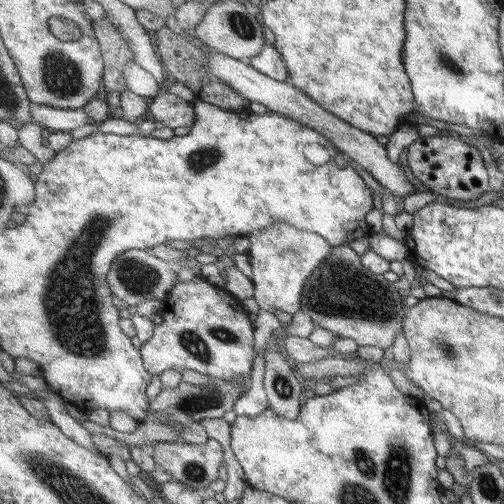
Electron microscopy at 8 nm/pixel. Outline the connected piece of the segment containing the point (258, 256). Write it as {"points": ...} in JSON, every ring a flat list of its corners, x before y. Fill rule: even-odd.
{"points":[[277,221,261,231,251,231,246,237,251,243,247,256,253,266,252,281,260,308,273,314,277,309,290,315,299,312,307,279,333,253,334,247,323,235,297,229,287,221]]}

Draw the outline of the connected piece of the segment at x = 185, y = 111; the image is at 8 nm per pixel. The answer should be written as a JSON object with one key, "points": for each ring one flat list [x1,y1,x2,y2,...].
{"points":[[161,91,149,107,149,117,161,122,171,129,181,126,191,127,197,120,197,113,193,107,193,101,183,100,175,94]]}

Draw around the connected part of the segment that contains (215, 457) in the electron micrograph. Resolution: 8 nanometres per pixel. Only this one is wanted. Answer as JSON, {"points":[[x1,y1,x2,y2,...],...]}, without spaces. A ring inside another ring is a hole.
{"points":[[214,439,208,444,169,443,159,444,152,450,156,468,171,473,171,479,179,480,184,486,193,487,198,491,209,487,215,480,219,479,219,470,224,465,224,449]]}

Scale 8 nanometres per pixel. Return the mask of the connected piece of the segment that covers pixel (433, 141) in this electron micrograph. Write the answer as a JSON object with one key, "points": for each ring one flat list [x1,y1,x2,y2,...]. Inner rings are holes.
{"points":[[448,135,421,137,408,148,408,168,429,192,457,201,474,201,490,190,489,171,481,151]]}

